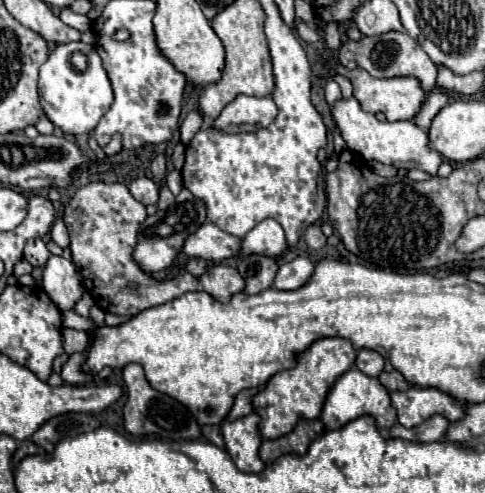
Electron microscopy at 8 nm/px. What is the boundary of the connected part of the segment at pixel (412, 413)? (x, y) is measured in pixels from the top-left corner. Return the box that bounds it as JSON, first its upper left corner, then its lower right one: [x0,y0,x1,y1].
[390,386,464,428]

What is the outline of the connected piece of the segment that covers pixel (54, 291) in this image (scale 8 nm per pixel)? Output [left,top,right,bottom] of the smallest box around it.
[42,256,84,312]

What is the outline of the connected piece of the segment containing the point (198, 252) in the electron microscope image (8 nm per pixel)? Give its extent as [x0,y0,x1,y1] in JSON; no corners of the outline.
[182,222,240,264]

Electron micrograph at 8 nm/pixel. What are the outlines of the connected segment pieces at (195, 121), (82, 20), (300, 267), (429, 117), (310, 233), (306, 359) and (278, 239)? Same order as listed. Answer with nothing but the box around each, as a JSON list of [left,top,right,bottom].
[[180,110,204,146],[60,8,92,32],[274,256,314,290],[414,90,448,130],[304,224,326,248],[254,338,356,438],[240,220,286,256]]

